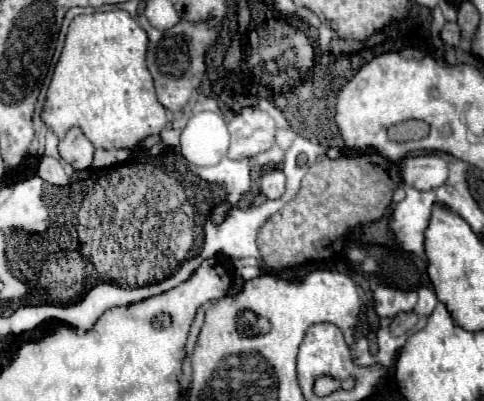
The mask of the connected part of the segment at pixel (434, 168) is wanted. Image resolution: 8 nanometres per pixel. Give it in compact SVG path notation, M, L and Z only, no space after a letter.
M441 154L407 156L399 162L403 184L417 190L433 190L447 180L447 162Z

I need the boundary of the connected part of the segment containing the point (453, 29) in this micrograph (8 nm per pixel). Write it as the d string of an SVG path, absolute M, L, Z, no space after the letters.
M447 22L445 28L441 30L441 38L443 38L445 44L449 44L449 46L457 46L457 44L461 42L461 32L459 32L457 24L455 24L455 22Z

